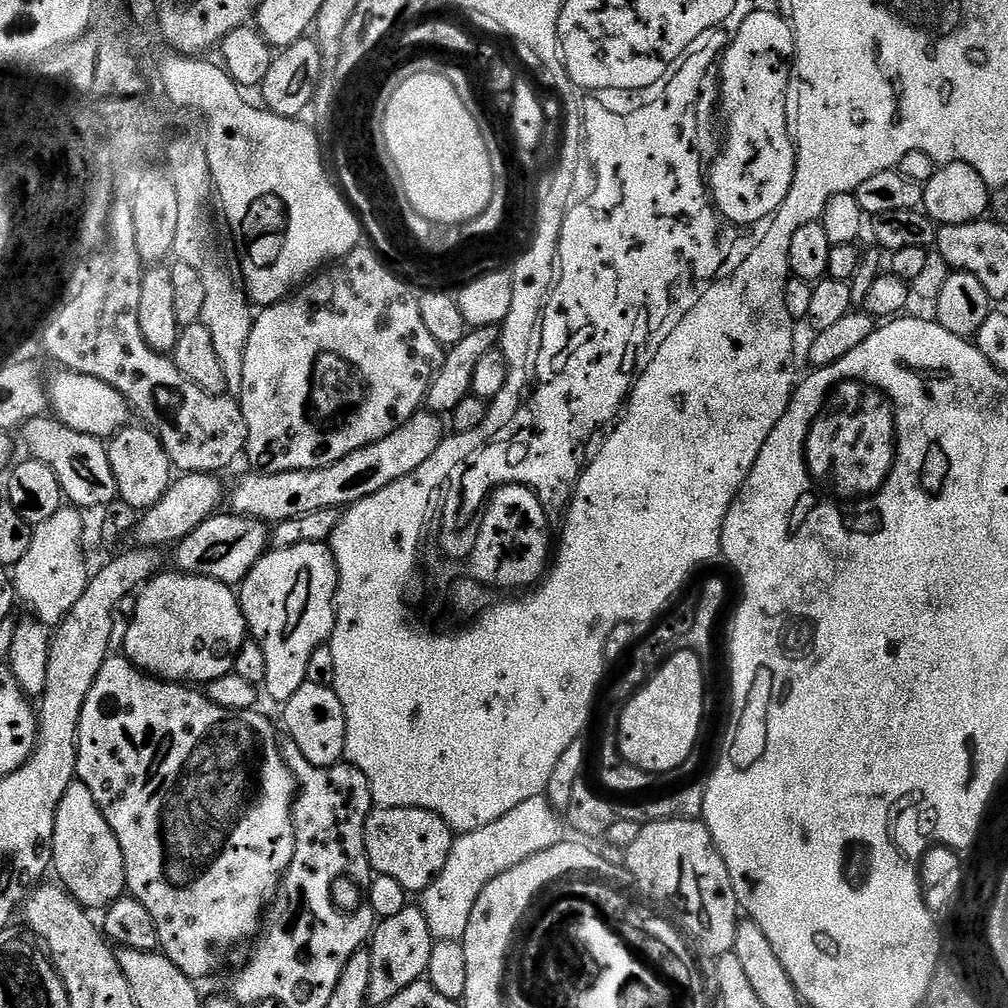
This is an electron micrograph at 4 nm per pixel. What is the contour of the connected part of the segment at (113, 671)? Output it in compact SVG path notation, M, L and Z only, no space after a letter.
M112 654L102 670L98 670L98 678L94 678L90 694L86 694L86 706L82 706L76 749L76 780L84 784L90 794L94 794L94 802L98 802L106 822L110 822L110 830L114 830L114 838L118 838L118 846L122 846L127 891L135 900L142 902L150 918L154 918L159 951L166 958L170 958L170 962L174 962L174 966L178 966L182 974L186 974L193 982L201 982L200 980L206 979L223 962L224 952L230 951L243 940L251 941L261 931L266 909L280 888L280 879L284 877L294 858L296 831L292 821L292 806L298 789L296 778L280 753L280 740L276 736L275 726L260 710L226 710L210 702L207 695L195 687L157 680L147 672L140 671L127 656Z

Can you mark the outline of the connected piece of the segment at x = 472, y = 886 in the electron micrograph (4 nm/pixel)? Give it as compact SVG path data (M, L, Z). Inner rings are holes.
M535 796L530 802L522 802L522 806L514 806L514 810L498 818L498 822L490 822L490 826L482 826L482 830L457 835L452 842L450 858L446 858L446 866L442 866L418 901L433 941L463 941L470 922L470 910L474 910L478 894L482 894L483 888L503 871L560 842L560 824L562 828L561 817L549 806L547 799Z

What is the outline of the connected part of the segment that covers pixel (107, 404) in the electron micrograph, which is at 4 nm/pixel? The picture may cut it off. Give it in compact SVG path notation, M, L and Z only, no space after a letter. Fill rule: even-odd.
M60 370L57 373L57 376L46 384L46 395L55 419L70 426L70 430L78 430L82 434L101 438L111 438L123 428L129 427L129 406L122 398L122 394L114 390L114 386L86 374L67 370Z

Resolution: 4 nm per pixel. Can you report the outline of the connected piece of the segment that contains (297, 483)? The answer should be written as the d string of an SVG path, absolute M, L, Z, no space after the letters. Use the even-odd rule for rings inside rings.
M421 410L378 443L354 450L354 454L346 454L346 458L325 468L297 472L260 472L252 474L256 476L244 476L230 488L231 511L275 526L286 518L314 514L314 510L343 509L357 504L362 498L390 486L390 482L406 478L406 474L418 470L418 466L422 466L422 462L426 462L426 458L438 450L446 438L446 424L440 420L443 419L437 413Z

